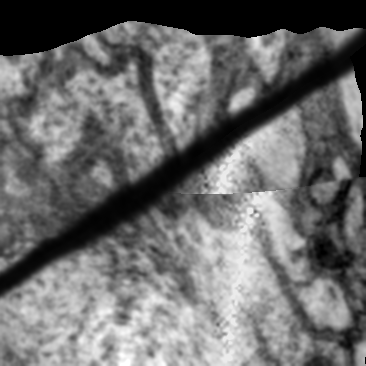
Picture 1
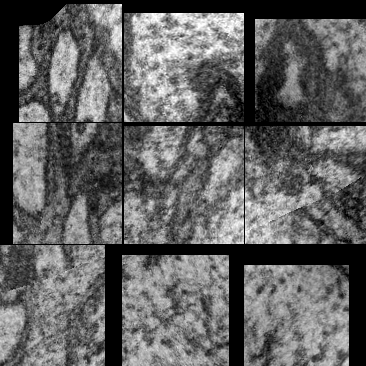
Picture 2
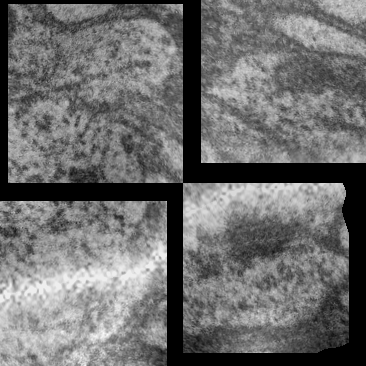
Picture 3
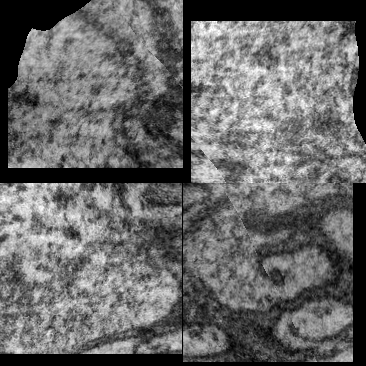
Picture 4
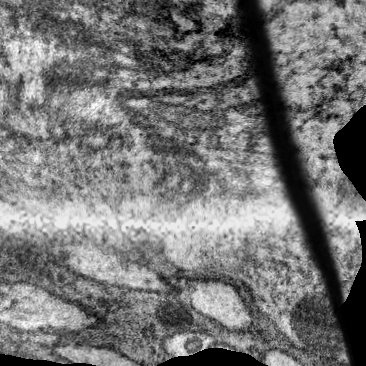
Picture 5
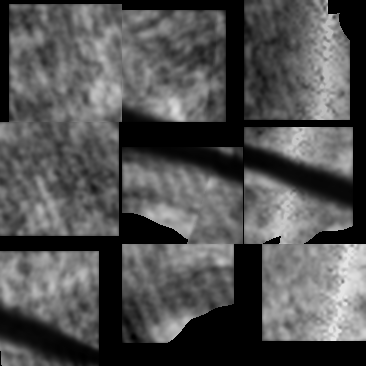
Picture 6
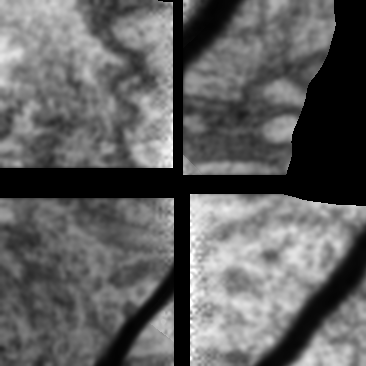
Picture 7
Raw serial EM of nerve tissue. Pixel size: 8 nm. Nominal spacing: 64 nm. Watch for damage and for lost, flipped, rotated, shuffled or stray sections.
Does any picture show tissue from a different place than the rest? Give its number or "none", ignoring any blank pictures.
none

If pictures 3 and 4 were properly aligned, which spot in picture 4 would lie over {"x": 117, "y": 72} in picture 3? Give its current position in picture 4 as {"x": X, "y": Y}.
{"x": 119, "y": 279}

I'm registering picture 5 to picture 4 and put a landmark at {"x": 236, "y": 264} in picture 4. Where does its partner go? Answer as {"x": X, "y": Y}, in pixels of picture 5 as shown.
{"x": 105, "y": 189}

